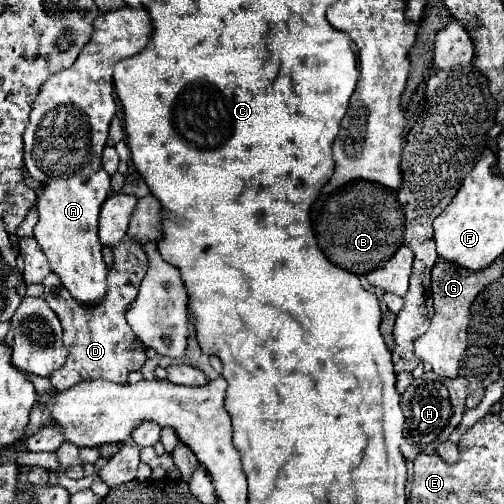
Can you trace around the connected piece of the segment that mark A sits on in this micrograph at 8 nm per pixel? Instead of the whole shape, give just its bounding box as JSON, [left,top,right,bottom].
[23,6,153,304]

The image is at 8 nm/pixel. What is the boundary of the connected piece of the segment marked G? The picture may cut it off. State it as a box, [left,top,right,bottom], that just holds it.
[415,258,503,378]

